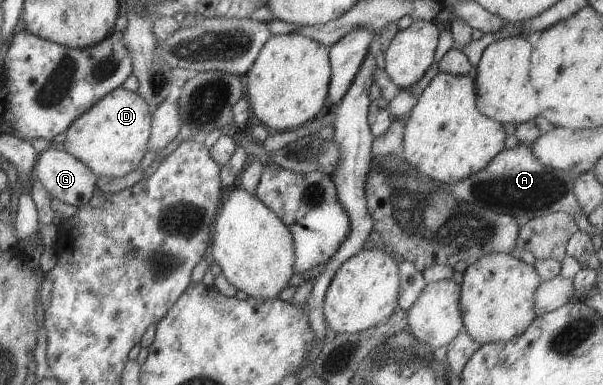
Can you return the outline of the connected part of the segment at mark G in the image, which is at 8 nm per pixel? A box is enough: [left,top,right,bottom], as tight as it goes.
[32,145,97,208]

